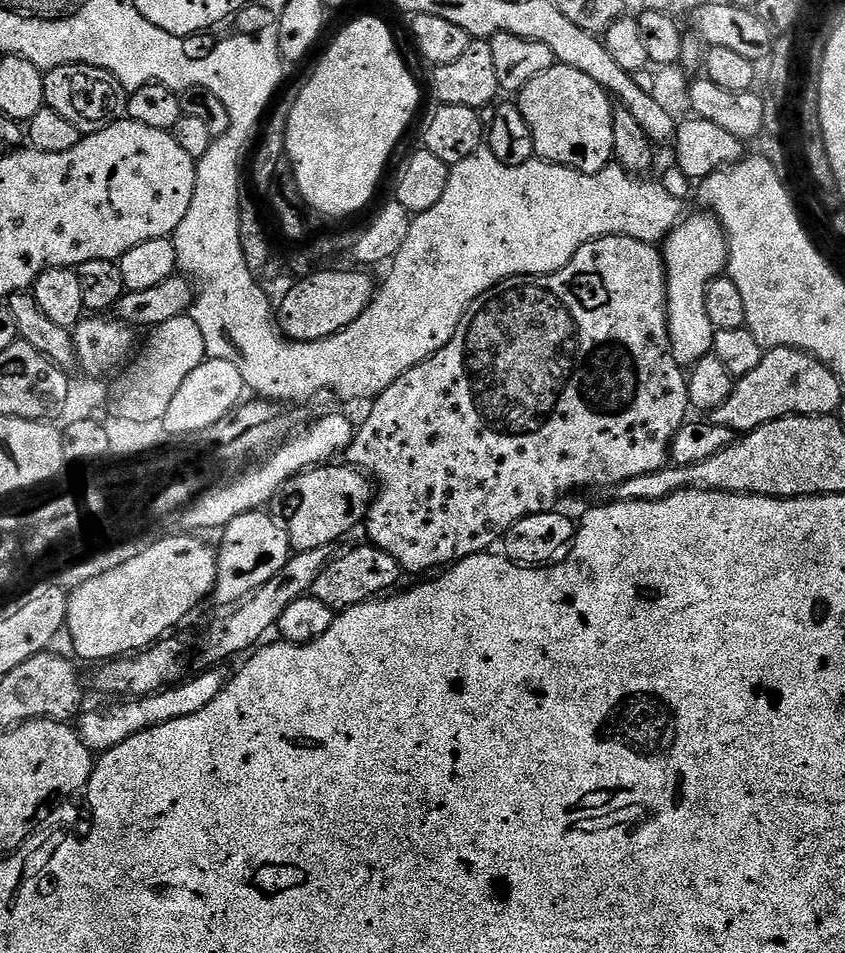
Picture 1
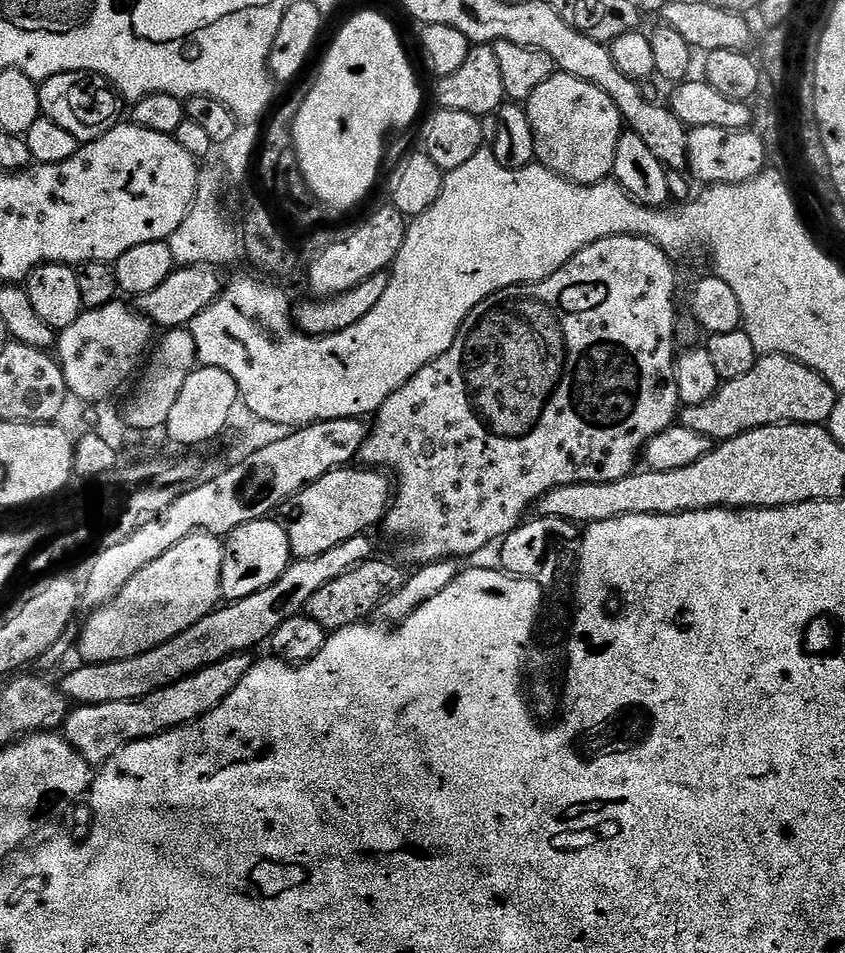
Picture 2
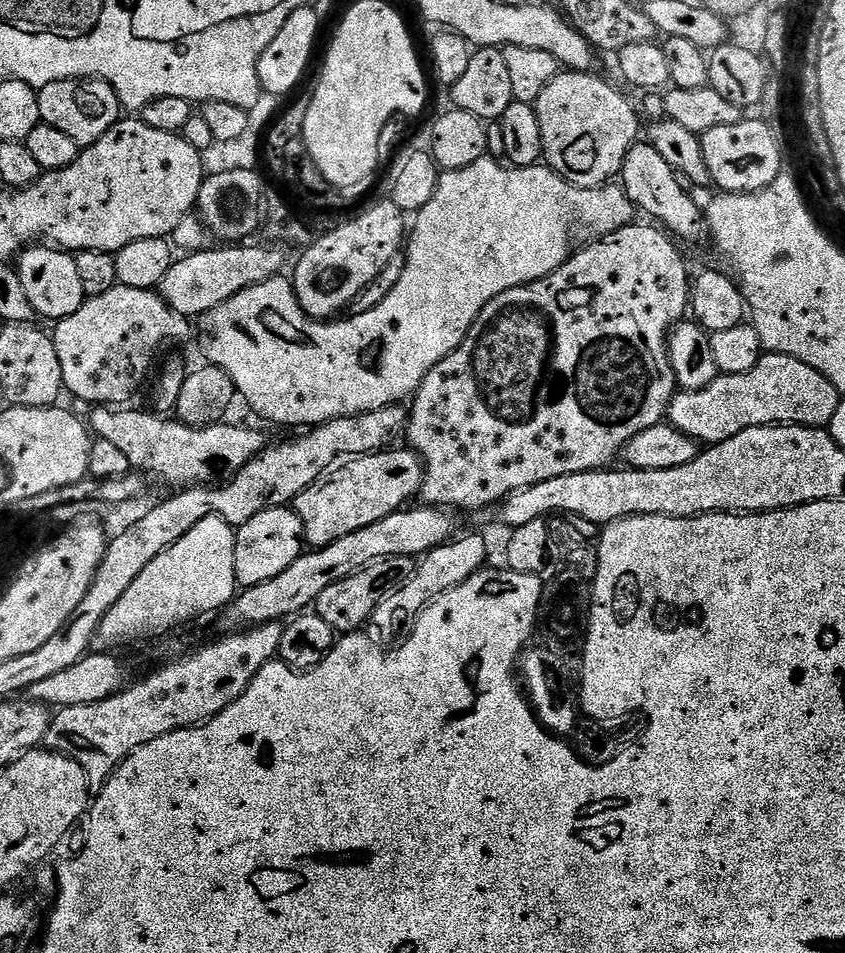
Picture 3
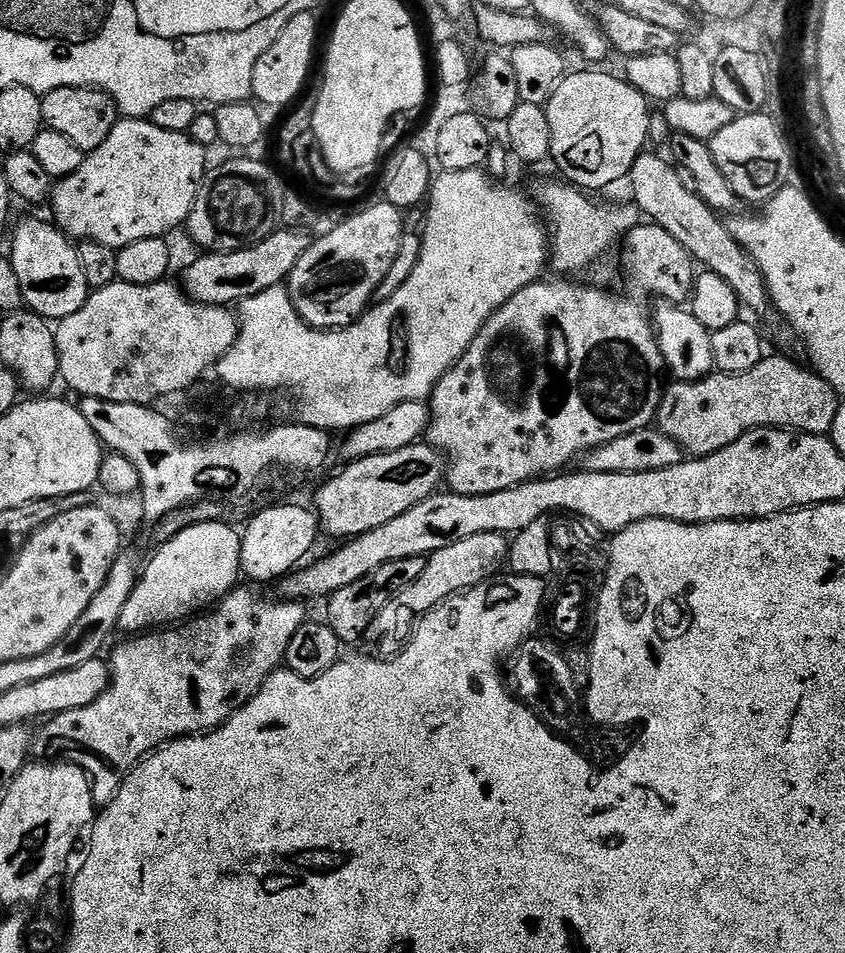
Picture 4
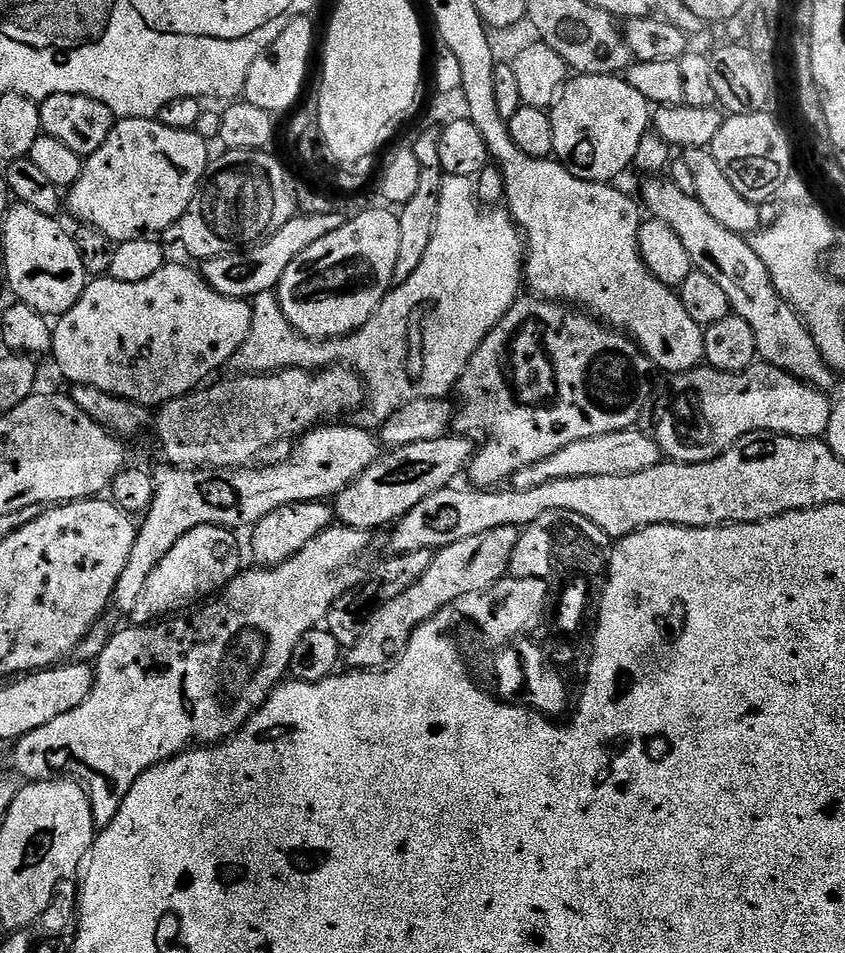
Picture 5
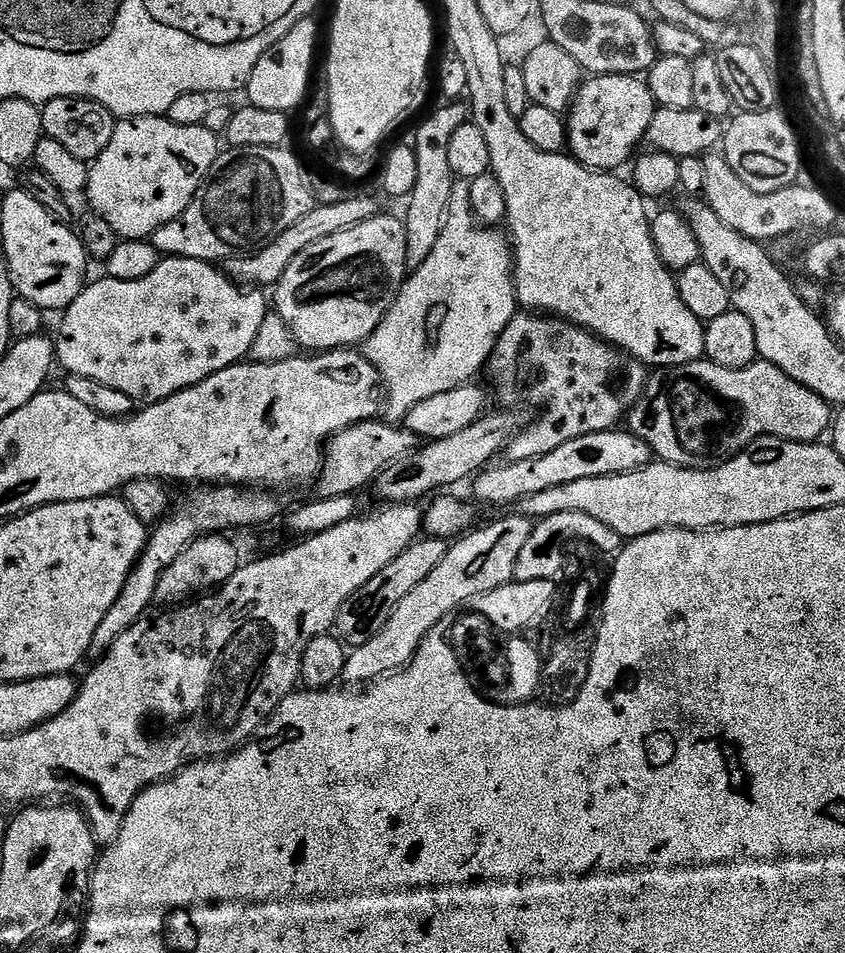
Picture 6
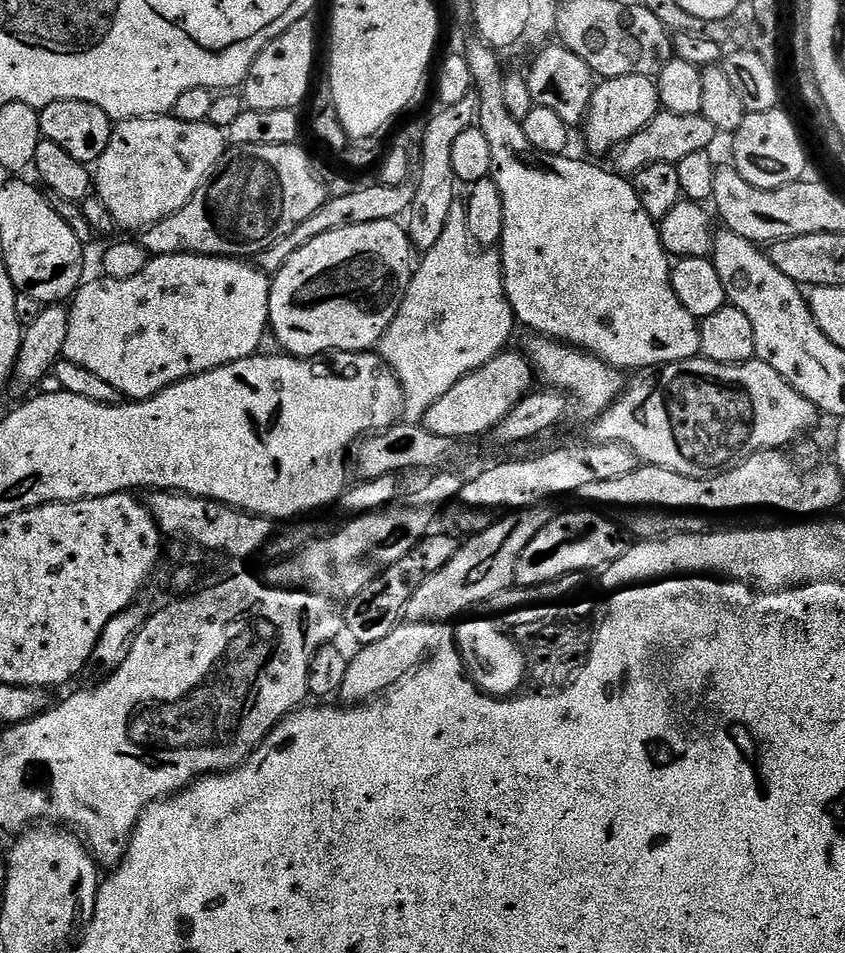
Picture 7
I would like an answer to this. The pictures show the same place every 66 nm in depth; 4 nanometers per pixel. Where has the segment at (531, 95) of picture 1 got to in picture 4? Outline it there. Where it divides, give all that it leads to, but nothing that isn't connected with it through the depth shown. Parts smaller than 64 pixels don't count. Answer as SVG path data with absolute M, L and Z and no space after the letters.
M569 71L544 108L550 120L551 163L556 163L567 183L581 190L608 188L619 180L627 181L634 162L645 151L650 101L627 79L617 76Z

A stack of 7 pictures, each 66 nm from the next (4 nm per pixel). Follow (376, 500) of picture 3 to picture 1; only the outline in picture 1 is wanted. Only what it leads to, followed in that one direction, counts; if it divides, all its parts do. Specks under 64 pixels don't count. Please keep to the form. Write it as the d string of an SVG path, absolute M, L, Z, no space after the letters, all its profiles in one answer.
M325 464L310 468L291 481L292 493L289 494L288 500L292 503L292 513L289 514L288 520L286 519L286 527L288 543L296 552L329 547L332 542L346 535L355 525L357 527L368 513L374 495L369 477L355 467L346 464L336 465Z

